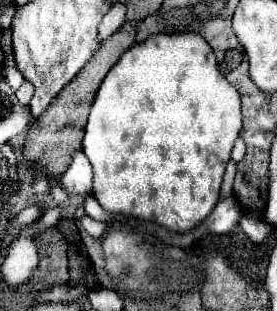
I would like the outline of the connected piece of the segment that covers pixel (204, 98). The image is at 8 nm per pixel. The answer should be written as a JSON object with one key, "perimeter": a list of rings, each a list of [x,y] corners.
{"perimeter":[[[197,33],[151,35],[147,41],[135,43],[131,49],[127,49],[123,53],[123,57],[111,67],[111,71],[107,73],[103,85],[99,87],[99,93],[97,93],[95,103],[91,107],[89,123],[85,127],[85,137],[83,137],[83,151],[85,151],[85,155],[89,157],[89,161],[93,165],[93,195],[97,197],[101,207],[109,213],[123,213],[123,215],[131,215],[131,217],[137,217],[137,219],[153,221],[157,225],[167,227],[173,233],[191,231],[197,223],[201,223],[213,211],[213,207],[219,201],[219,187],[221,187],[221,179],[223,179],[223,173],[225,173],[225,165],[229,161],[233,143],[239,137],[241,127],[243,127],[241,97],[239,97],[237,89],[217,69],[217,59],[215,59],[213,49],[209,47],[209,43]]]}

